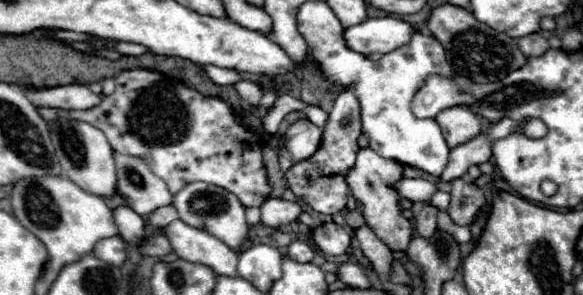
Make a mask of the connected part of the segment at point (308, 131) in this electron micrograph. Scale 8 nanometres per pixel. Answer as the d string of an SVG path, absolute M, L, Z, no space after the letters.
M298 119L286 131L286 147L296 161L310 159L322 143L322 129L316 127L310 119Z

